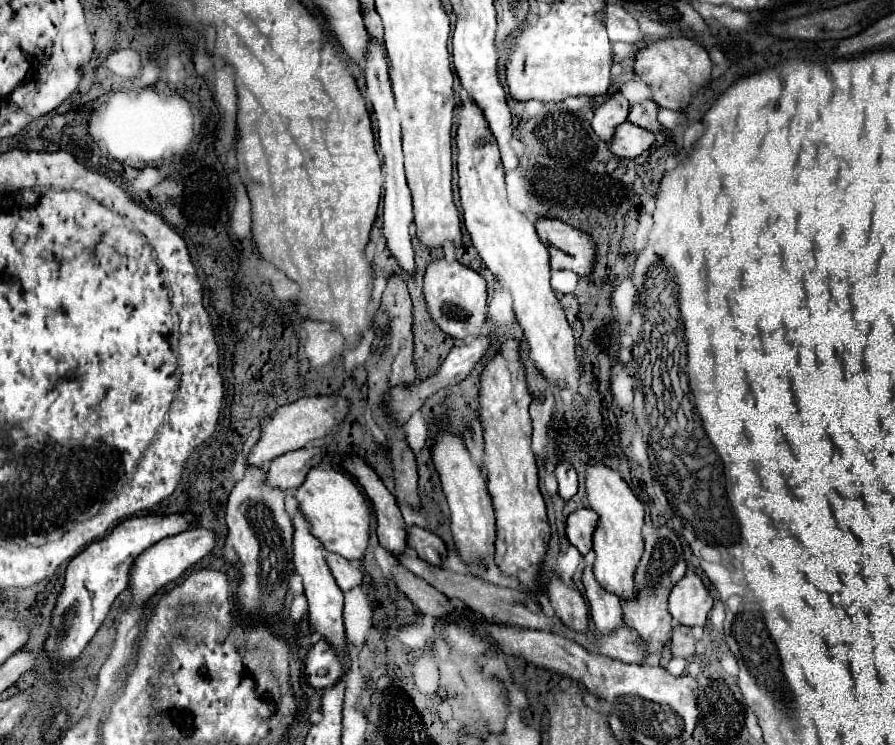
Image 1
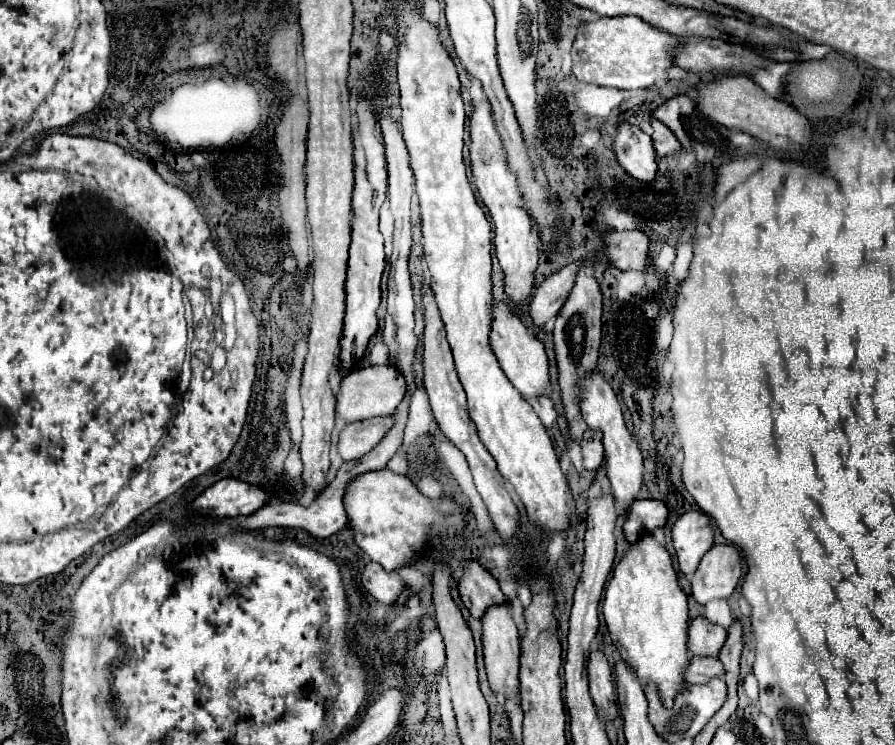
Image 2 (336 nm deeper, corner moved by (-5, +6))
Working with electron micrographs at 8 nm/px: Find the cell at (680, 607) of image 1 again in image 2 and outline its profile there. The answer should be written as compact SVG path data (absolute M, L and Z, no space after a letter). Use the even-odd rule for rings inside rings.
M713 545L709 549L709 553L701 559L701 563L691 579L691 589L693 589L691 597L701 605L705 605L713 599L727 599L735 591L741 573L743 573L743 569L741 569L739 549L735 545Z

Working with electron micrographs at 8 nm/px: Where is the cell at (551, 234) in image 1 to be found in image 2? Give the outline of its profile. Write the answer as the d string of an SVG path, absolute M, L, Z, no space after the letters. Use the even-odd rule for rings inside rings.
M605 231L603 241L609 265L621 271L645 271L649 239L643 231Z

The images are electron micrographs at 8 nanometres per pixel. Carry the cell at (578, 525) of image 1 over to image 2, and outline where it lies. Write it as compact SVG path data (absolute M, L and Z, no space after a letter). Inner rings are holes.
M635 501L635 505L631 505L631 509L627 509L625 513L625 521L623 521L623 535L629 543L635 543L639 537L639 531L645 527L649 531L663 527L667 521L667 507L663 501Z

